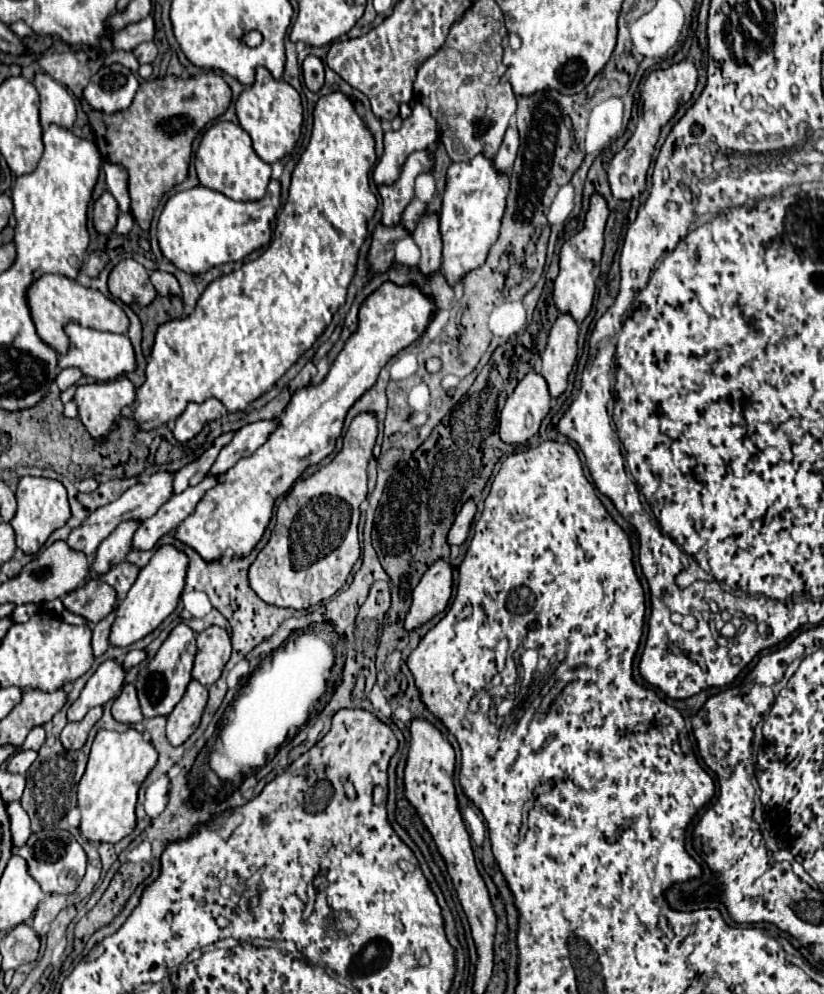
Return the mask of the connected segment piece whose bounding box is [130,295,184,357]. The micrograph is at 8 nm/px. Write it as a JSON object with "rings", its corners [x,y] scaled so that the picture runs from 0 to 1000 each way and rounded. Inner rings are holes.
{"rings":[[[191,297],[183,306],[171,309],[167,306],[158,307],[159,311],[167,317],[172,325],[172,353],[180,359],[187,347],[189,331],[194,325],[204,321],[218,321],[223,319],[221,303],[214,299]]]}

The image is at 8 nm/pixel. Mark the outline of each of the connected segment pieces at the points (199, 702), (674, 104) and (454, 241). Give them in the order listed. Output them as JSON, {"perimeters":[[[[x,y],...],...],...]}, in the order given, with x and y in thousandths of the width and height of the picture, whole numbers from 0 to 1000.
{"perimeters":[[[[231,685],[226,699],[204,719],[201,741],[209,749],[221,749],[238,735],[238,731],[243,729],[250,705],[252,705],[252,693],[240,685]]],[[[837,61],[816,65],[806,71],[791,71],[786,75],[786,79],[782,84],[779,112],[777,112],[772,130],[769,130],[767,138],[762,140],[762,144],[757,146],[757,150],[745,156],[745,160],[740,162],[740,168],[738,168],[738,182],[740,182],[740,190],[743,190],[745,200],[762,202],[784,190],[784,174],[791,164],[791,152],[799,142],[801,130],[803,130],[803,126],[808,126],[818,118],[818,114],[823,112],[825,106],[837,102],[842,88],[845,88],[845,67]]],[[[585,156],[566,164],[549,164],[541,178],[541,192],[539,204],[534,214],[534,228],[536,228],[536,277],[541,279],[544,287],[553,287],[561,283],[570,273],[585,269],[590,257],[604,240],[607,222],[612,216],[617,194],[617,176],[607,176],[600,170],[600,164]]]]}

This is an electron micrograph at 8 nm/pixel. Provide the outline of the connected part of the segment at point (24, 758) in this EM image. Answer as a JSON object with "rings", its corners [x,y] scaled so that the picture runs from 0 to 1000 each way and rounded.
{"rings":[[[34,754],[34,756],[22,756],[19,760],[15,760],[15,764],[12,764],[12,768],[10,768],[10,776],[29,780],[29,778],[34,776],[34,772],[41,768],[44,762],[46,762],[46,756],[39,756],[39,754]]]}

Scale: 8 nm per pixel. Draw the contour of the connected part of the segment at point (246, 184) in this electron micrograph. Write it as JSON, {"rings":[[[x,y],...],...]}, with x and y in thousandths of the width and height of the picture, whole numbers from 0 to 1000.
{"rings":[[[267,122],[245,136],[245,142],[235,158],[235,166],[243,186],[267,192],[284,202],[318,200],[328,182],[328,166],[320,164],[308,154],[303,136],[289,124],[279,124],[279,122]]]}

